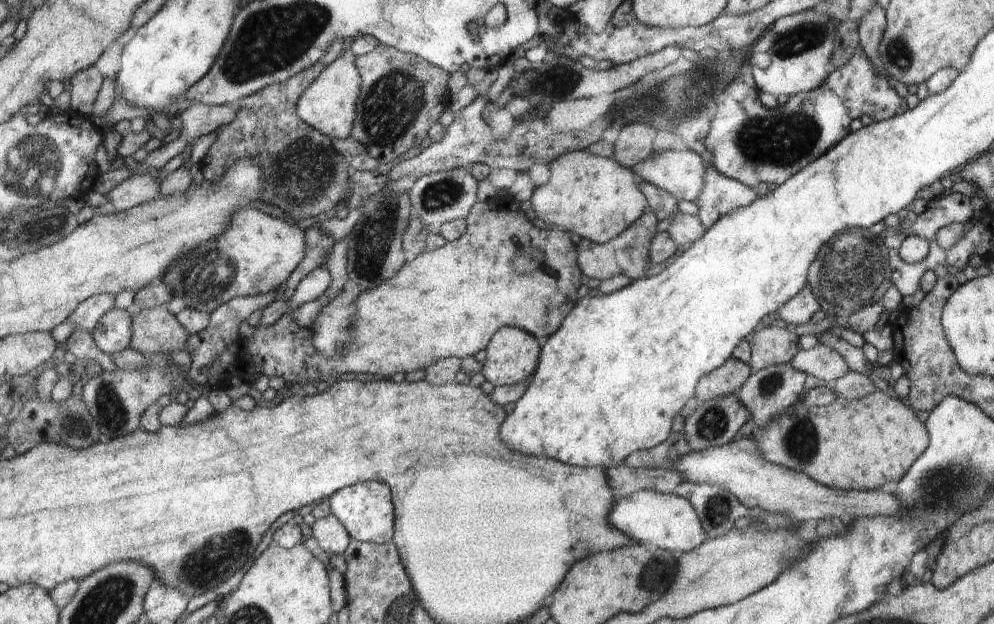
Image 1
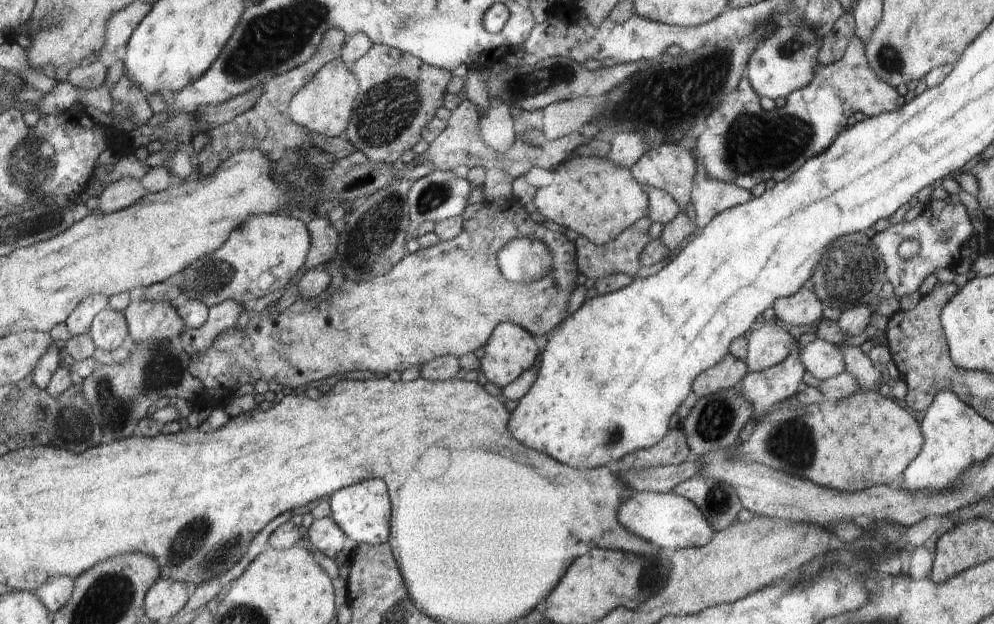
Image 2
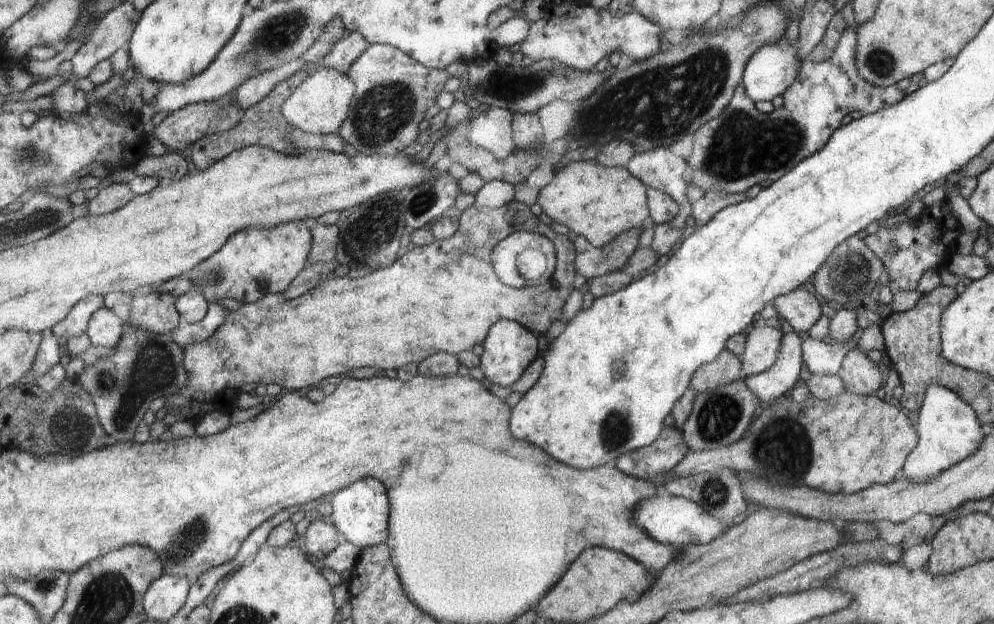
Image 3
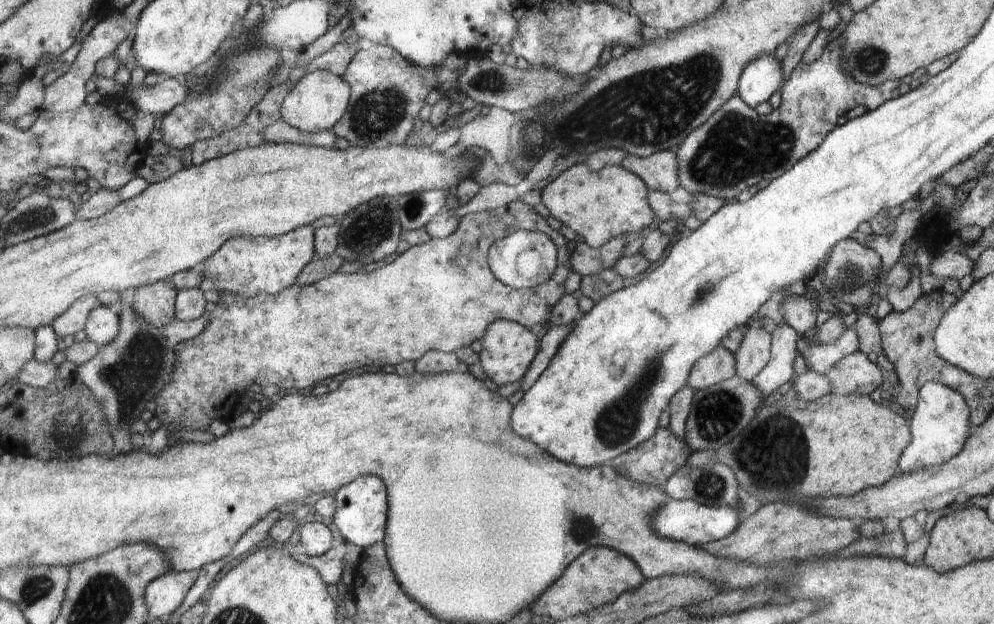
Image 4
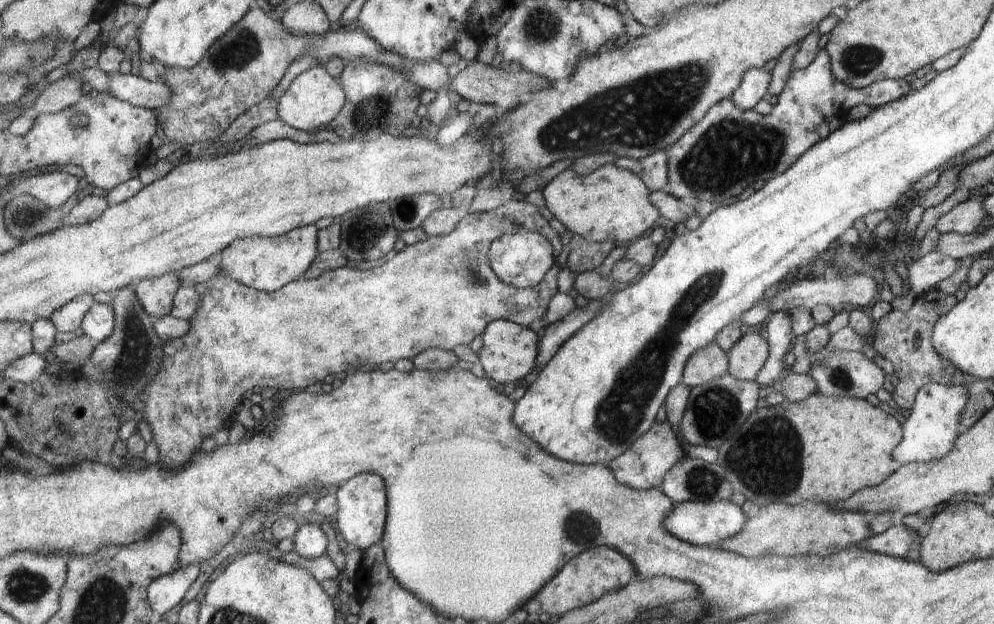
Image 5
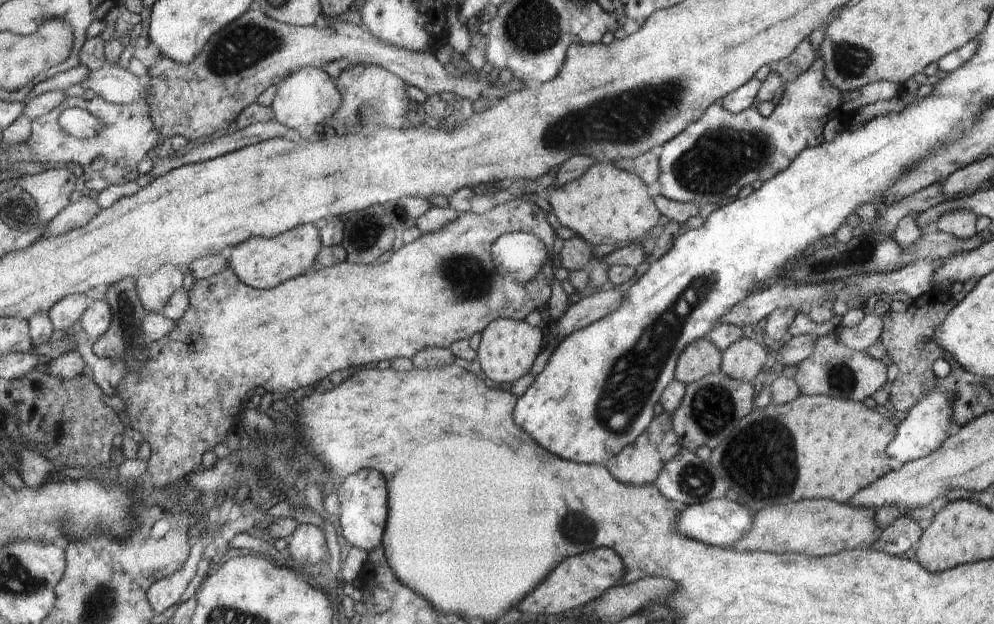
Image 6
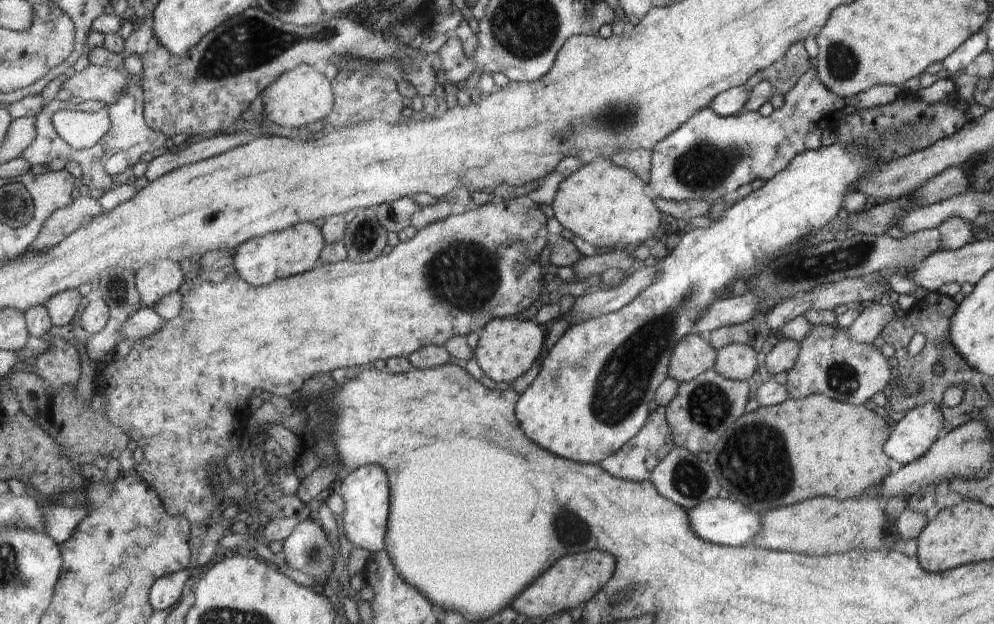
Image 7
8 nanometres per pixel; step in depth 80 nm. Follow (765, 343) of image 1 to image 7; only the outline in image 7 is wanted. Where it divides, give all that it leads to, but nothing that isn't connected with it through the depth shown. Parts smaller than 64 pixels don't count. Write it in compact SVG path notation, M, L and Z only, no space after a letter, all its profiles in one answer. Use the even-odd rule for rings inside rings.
M729 343L719 349L714 370L726 378L746 381L754 374L757 364L757 353L751 345Z

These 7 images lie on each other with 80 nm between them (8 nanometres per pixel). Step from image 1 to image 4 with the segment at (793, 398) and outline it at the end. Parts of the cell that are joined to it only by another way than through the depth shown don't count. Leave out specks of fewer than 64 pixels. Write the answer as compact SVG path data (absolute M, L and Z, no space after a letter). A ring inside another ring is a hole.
M785 322L777 325L771 333L770 360L752 381L763 391L768 402L772 399L772 392L776 392L782 384L790 382L794 376L794 360L799 349L796 344L799 344L798 336Z

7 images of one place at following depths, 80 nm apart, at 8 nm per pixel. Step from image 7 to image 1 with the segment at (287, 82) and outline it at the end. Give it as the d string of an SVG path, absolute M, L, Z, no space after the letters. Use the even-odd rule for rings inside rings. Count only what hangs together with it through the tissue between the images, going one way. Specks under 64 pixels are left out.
M345 47L339 57L323 70L318 80L312 82L296 104L299 117L304 122L333 139L345 139L351 136L356 116L356 101L362 84L355 58L355 54Z

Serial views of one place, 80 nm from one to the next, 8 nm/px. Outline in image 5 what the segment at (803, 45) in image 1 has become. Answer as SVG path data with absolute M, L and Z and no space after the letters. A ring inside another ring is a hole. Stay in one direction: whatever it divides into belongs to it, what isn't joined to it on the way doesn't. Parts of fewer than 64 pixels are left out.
M760 67L759 69L748 69L742 84L731 96L740 109L752 110L760 100L768 98L771 86L771 72Z

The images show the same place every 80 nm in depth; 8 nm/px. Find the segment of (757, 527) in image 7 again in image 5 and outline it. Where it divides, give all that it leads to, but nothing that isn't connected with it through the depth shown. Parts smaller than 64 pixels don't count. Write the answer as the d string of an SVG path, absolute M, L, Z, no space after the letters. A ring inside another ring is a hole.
M684 501L674 504L670 516L666 518L668 532L676 538L682 539L692 545L717 545L727 538L734 537L746 526L746 516L740 506L732 501L716 501L714 503L699 503Z

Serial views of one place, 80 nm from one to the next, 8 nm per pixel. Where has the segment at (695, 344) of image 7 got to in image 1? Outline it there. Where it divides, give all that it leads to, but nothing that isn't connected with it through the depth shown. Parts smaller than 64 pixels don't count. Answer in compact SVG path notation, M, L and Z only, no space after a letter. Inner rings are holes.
M731 357L718 369L708 373L708 378L700 382L700 390L695 390L695 396L706 402L718 397L736 395L751 373L751 366L748 363Z

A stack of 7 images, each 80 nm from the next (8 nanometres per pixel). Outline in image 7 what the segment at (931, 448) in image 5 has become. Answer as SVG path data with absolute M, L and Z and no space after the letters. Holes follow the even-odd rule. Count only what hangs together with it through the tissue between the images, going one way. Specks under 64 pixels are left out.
M924 403L920 406L913 406L908 410L906 416L897 422L894 426L891 436L888 437L883 449L894 460L896 466L908 464L916 461L920 456L924 456L930 452L928 446L935 444L934 440L938 438L938 432L944 426L944 418L942 418L942 410L936 403Z

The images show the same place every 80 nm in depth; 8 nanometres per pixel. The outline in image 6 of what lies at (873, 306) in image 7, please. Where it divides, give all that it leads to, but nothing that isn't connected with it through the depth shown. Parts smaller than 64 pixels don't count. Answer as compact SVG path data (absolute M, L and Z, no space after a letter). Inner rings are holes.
M870 309L856 328L840 327L836 334L837 341L844 346L857 351L866 351L879 340L882 331L882 315Z

